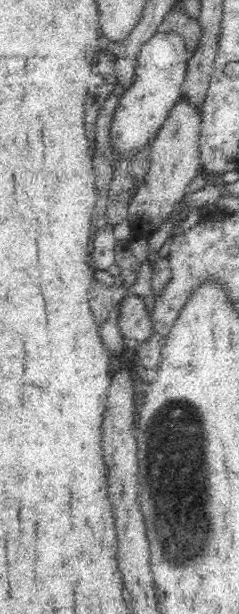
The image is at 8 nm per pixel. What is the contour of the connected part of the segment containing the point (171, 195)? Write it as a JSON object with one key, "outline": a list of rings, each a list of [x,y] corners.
{"outline":[[[180,97],[153,137],[147,175],[137,187],[128,207],[131,240],[150,238],[159,231],[159,226],[171,215],[177,202],[185,195],[187,185],[202,167],[199,141],[201,123],[202,112],[197,110],[195,104],[189,104],[189,100]]]}

